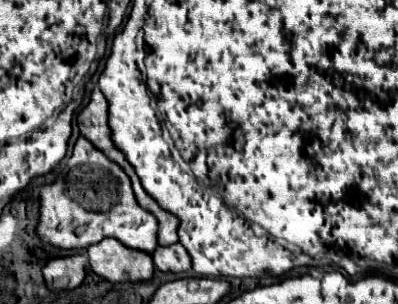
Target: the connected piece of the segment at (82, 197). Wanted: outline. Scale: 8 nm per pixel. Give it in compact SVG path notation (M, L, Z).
M78 137L70 159L66 159L66 171L54 185L42 187L40 193L44 193L44 205L40 205L38 235L54 247L84 251L104 237L114 237L128 247L148 253L158 247L158 219L140 207L124 169L86 137Z

